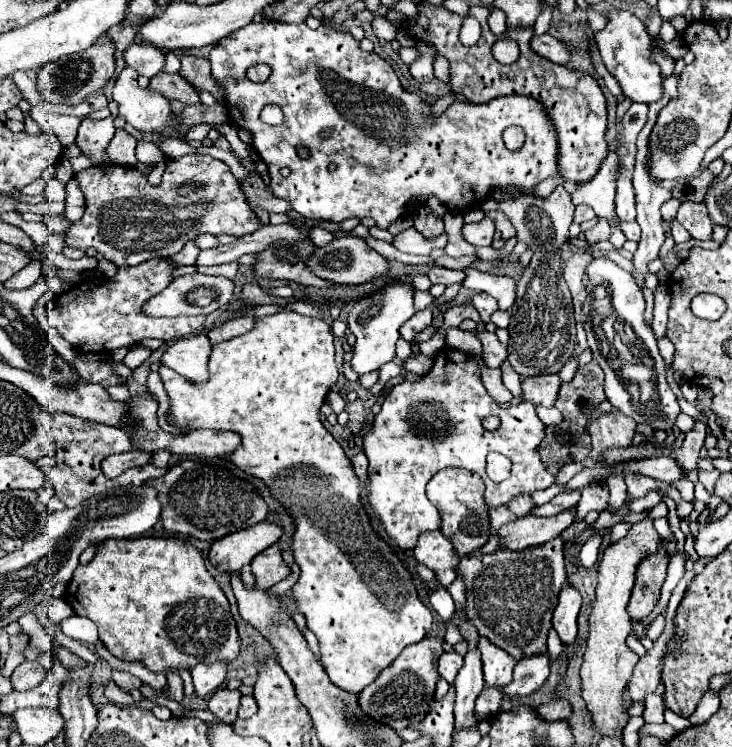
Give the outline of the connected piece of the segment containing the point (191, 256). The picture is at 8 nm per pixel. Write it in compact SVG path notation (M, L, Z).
M188 242L178 254L172 256L172 260L178 264L178 266L190 266L190 264L196 264L196 256L200 254L200 250L196 248L194 242Z

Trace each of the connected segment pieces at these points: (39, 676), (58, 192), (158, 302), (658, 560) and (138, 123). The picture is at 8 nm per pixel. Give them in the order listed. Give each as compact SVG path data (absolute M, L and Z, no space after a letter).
M22 662L14 670L10 682L12 682L14 690L22 692L22 690L30 690L30 688L38 686L44 678L46 678L46 670L40 662Z
M53 178L47 182L44 197L46 200L50 200L50 202L64 202L66 198L66 188L62 182Z
M188 274L174 278L168 288L164 288L156 298L144 302L140 310L150 318L176 318L176 316L208 316L210 312L226 306L234 294L234 282L222 276L204 276L204 274Z
M666 542L660 544L660 550L656 554L650 554L642 560L638 572L636 572L636 584L628 602L628 614L632 620L646 618L660 596L660 588L666 580L666 568L668 568L668 556L666 556Z
M126 66L114 84L114 100L120 104L120 114L128 124L144 134L166 136L172 130L168 100L160 94L142 90L138 86L138 74Z

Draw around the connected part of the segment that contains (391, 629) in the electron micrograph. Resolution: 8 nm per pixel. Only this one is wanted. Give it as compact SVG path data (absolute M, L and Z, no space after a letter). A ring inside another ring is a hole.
M292 310L278 312L260 318L248 334L216 344L208 360L208 380L202 386L188 382L166 366L160 366L158 374L170 402L166 412L172 418L170 424L180 430L214 428L240 434L242 442L238 450L222 458L246 474L260 478L270 488L274 500L294 518L296 532L290 548L294 562L300 566L300 578L292 588L292 598L320 642L322 666L330 680L346 692L360 694L408 644L420 642L430 632L432 612L418 598L412 574L398 554L374 532L370 516L360 502L360 482L352 464L342 446L320 422L320 406L330 386L338 380L330 326L320 318Z

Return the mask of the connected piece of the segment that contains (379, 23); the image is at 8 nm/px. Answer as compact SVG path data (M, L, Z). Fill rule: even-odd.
M376 16L374 18L374 22L372 22L372 30L374 30L374 34L380 38L380 40L394 40L396 38L396 32L398 32L398 28L394 26L394 24L390 24L386 18L382 18L382 16Z

